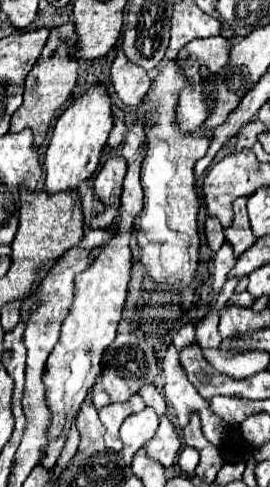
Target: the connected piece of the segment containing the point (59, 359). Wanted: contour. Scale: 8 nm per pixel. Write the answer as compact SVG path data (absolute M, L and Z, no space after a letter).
M143 147L139 157L127 167L127 175L123 181L121 207L119 207L117 235L101 251L95 253L95 263L91 265L91 269L87 269L87 273L81 273L75 279L75 291L73 291L73 303L71 303L69 315L61 325L61 337L47 361L45 385L47 385L47 403L53 413L53 421L49 427L49 449L45 449L43 459L41 459L41 465L45 467L53 467L57 463L65 447L71 421L77 417L89 389L97 383L101 375L103 353L115 339L117 323L121 319L123 303L127 297L129 273L131 273L133 221L143 209L143 189L139 183L139 175L141 175L141 163L145 159L145 151L147 147Z

